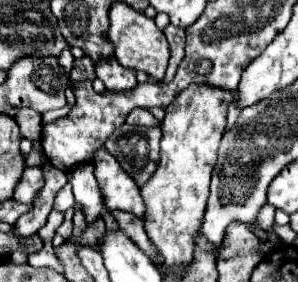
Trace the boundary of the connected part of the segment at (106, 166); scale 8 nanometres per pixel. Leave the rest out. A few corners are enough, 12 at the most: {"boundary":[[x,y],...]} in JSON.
{"boundary":[[100,150],[96,180],[108,212],[144,216],[140,188]]}

